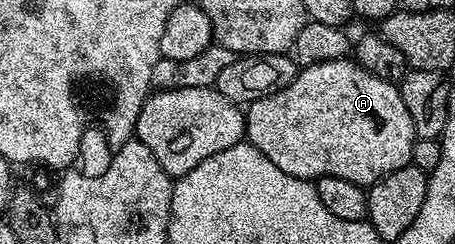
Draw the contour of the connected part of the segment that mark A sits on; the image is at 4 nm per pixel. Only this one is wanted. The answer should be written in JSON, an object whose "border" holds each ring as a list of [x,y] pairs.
{"border":[[[351,57],[326,60],[322,64],[305,66],[297,73],[293,82],[286,84],[286,88],[282,88],[257,102],[247,103],[246,138],[254,148],[258,148],[258,152],[262,152],[262,156],[266,156],[266,160],[274,160],[274,164],[278,164],[278,168],[282,168],[282,172],[286,172],[290,176],[305,180],[315,180],[322,176],[342,176],[342,180],[350,180],[365,188],[372,187],[374,183],[382,180],[390,172],[409,165],[412,160],[412,149],[417,140],[414,120],[410,120],[410,112],[406,112],[406,104],[402,104],[399,85],[366,72],[366,68],[359,66]]]}

